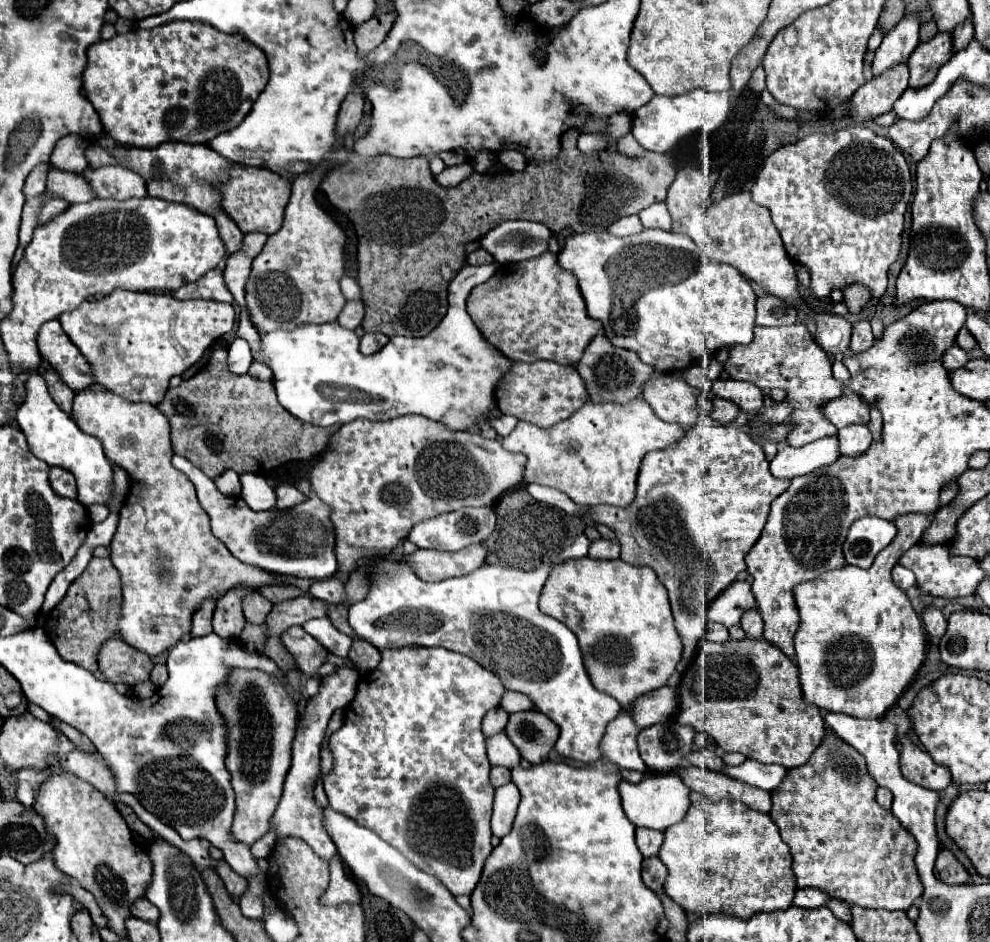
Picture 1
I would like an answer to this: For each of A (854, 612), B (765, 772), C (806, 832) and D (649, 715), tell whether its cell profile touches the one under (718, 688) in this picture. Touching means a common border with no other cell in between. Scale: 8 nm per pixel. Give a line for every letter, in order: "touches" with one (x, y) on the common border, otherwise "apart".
A: touches (801, 690)
B: touches (768, 763)
C: touches (810, 755)
D: touches (678, 699)

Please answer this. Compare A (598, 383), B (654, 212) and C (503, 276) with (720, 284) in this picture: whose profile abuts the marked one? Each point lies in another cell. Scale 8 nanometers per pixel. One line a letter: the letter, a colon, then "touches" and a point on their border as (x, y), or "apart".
A: touches (628, 350)
B: touches (656, 228)
C: touches (580, 292)

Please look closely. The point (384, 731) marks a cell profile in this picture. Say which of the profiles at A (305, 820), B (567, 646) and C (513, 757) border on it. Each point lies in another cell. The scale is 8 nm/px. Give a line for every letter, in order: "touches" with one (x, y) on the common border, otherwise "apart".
A: touches (355, 693)
B: touches (456, 652)
C: touches (486, 753)

